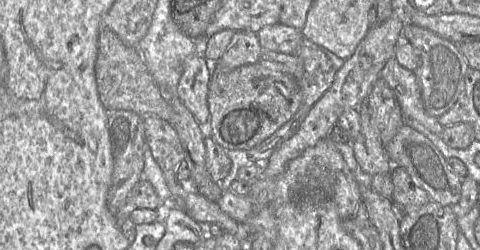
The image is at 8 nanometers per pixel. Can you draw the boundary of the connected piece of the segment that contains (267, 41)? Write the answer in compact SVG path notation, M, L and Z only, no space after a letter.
M280 23L263 27L257 35L262 48L292 55L304 38L301 30Z

